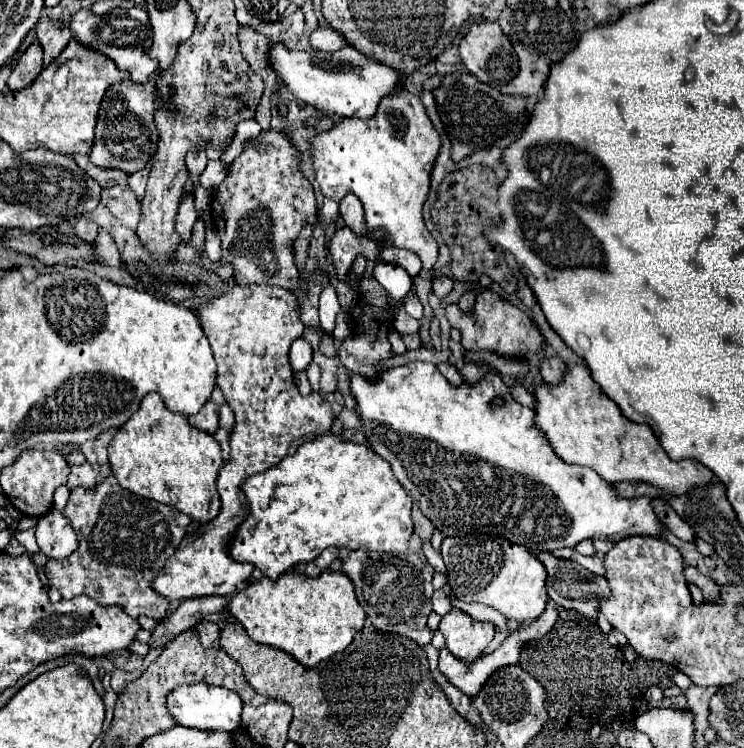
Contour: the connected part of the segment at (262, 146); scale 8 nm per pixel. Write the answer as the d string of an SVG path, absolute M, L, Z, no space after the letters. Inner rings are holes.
M277 130L261 132L257 138L245 142L243 152L235 162L229 166L227 178L219 184L215 194L211 196L211 210L213 222L219 230L221 244L223 244L223 260L231 262L235 268L235 282L239 286L251 284L271 284L269 262L271 256L281 256L281 288L293 290L297 288L297 266L295 266L295 240L299 238L305 224L317 224L317 200L313 194L311 182L299 172L297 152ZM269 226L281 226L281 250L277 254L277 236L271 232ZM259 248L263 262L259 262L257 276L243 274L243 250Z

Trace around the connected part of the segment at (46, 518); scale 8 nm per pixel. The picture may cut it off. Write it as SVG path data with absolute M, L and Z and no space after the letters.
M49 510L37 520L37 544L47 558L65 558L77 548L77 536L59 510Z

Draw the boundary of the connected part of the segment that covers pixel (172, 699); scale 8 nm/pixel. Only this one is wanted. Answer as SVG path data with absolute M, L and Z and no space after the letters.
M183 684L177 686L167 694L167 710L175 718L179 726L199 728L199 730L221 730L231 732L239 726L241 716L241 698L223 688L223 686L209 686L209 684Z

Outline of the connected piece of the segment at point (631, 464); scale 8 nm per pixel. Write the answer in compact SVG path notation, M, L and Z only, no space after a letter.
M583 364L567 368L559 386L539 386L535 390L535 400L535 424L547 434L555 452L569 464L593 468L607 482L647 482L665 492L665 496L683 496L695 486L709 486L715 482L715 474L703 464L671 460L651 426L627 420Z

